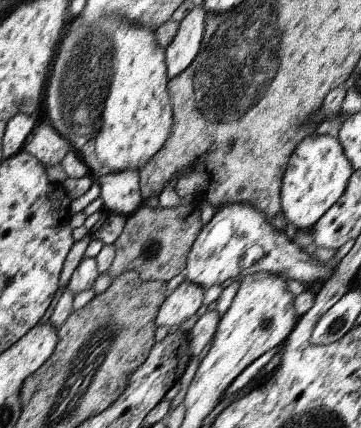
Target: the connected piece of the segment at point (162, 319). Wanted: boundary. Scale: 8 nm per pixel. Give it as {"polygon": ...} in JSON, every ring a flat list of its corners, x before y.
{"polygon":[[183,281,170,296,164,299,155,320,156,326,178,326,198,312,202,306,203,289,199,284]]}

